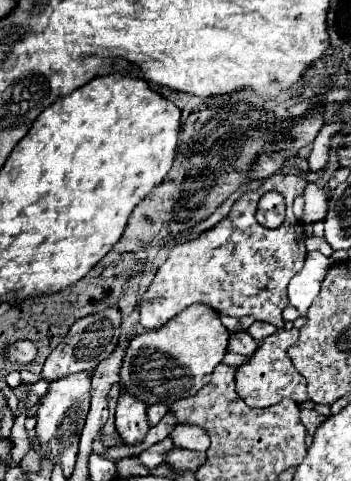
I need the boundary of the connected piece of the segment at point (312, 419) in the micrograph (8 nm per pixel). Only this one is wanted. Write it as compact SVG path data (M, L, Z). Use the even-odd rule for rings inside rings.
M301 408L301 424L307 428L307 434L311 434L311 436L315 434L315 428L325 419L327 419L327 417L320 416L315 410L305 410L305 408Z

